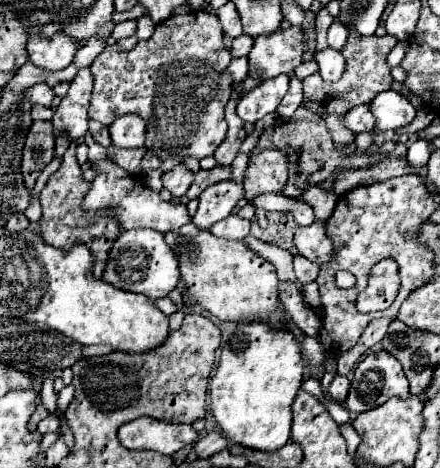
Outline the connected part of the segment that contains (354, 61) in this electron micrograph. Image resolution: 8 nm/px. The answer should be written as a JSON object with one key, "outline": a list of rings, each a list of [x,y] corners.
{"outline":[[[349,32],[349,38],[347,38],[345,46],[341,48],[343,58],[347,60],[347,72],[341,76],[341,80],[325,82],[319,72],[303,80],[303,106],[313,110],[319,116],[323,116],[335,144],[347,146],[347,144],[355,142],[355,132],[351,132],[349,128],[343,128],[343,124],[341,124],[344,114],[353,106],[371,102],[379,92],[391,88],[393,76],[391,76],[391,66],[387,64],[387,56],[395,48],[397,42],[399,40],[395,40],[395,36],[389,36],[389,34],[379,38],[379,36],[359,36],[359,32]]]}

